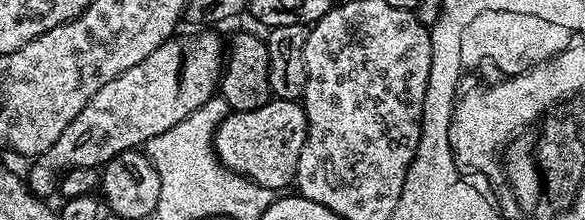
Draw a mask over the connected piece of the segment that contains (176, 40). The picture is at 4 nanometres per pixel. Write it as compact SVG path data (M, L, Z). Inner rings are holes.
M213 31L201 32L205 33L170 37L168 41L155 47L155 51L151 51L151 55L143 59L143 63L135 63L135 67L127 67L127 71L111 79L111 83L103 83L103 87L99 87L99 91L91 95L87 107L83 107L83 111L79 111L79 115L75 115L75 119L67 123L63 135L59 135L57 142L32 162L33 170L26 176L26 184L30 191L36 197L49 199L49 196L55 193L59 175L65 170L75 167L97 169L123 151L144 147L151 139L155 139L155 135L161 135L163 131L175 127L175 123L187 119L191 111L203 107L203 103L211 100L218 92L223 72L223 41L221 45L220 39Z

